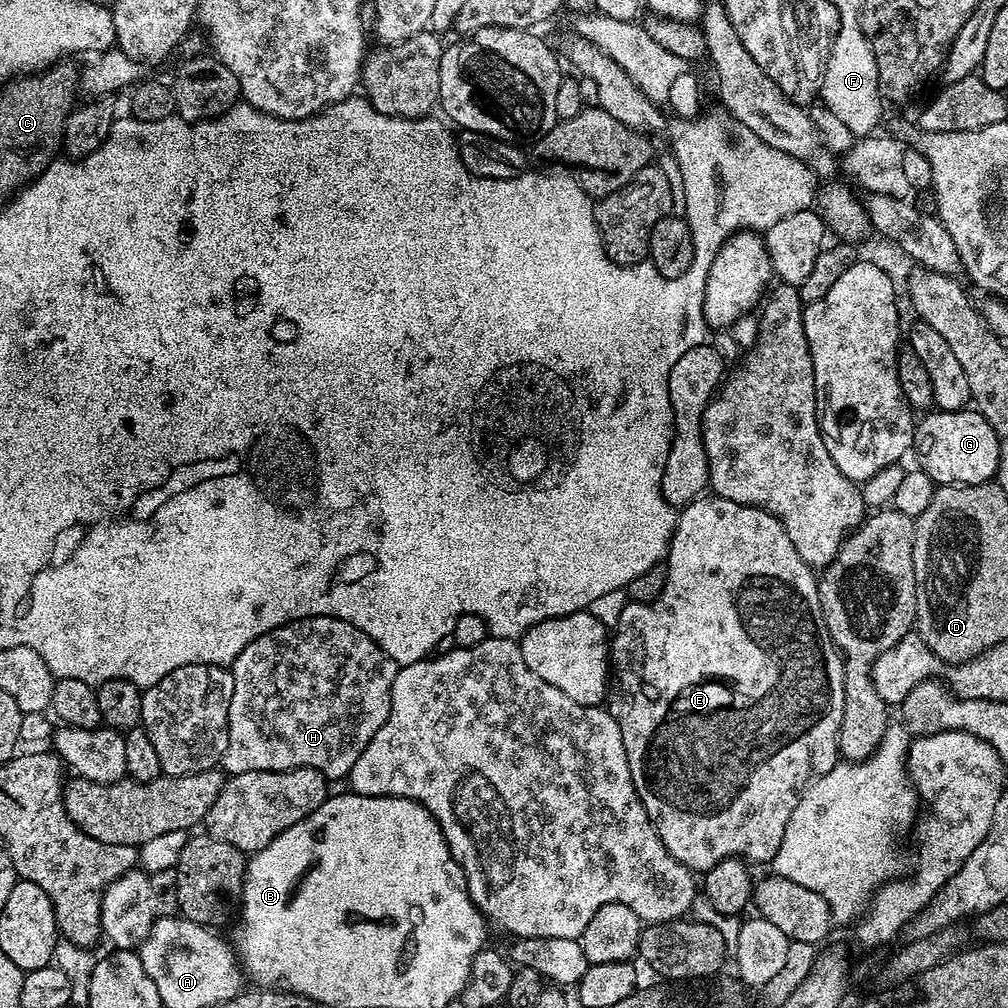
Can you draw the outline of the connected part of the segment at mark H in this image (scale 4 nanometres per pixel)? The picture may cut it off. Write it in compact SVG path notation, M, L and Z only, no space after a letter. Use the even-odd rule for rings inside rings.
M307 616L305 620L292 620L288 624L280 624L276 628L263 632L247 644L238 653L230 666L232 673L232 697L228 707L228 741L219 767L225 773L237 776L247 772L285 772L291 768L313 768L323 774L329 781L343 781L348 771L358 760L358 754L366 750L370 738L382 730L386 718L390 714L390 690L392 679L396 676L397 665L393 664L384 651L377 646L362 630L358 630L350 622L339 620L333 616Z

